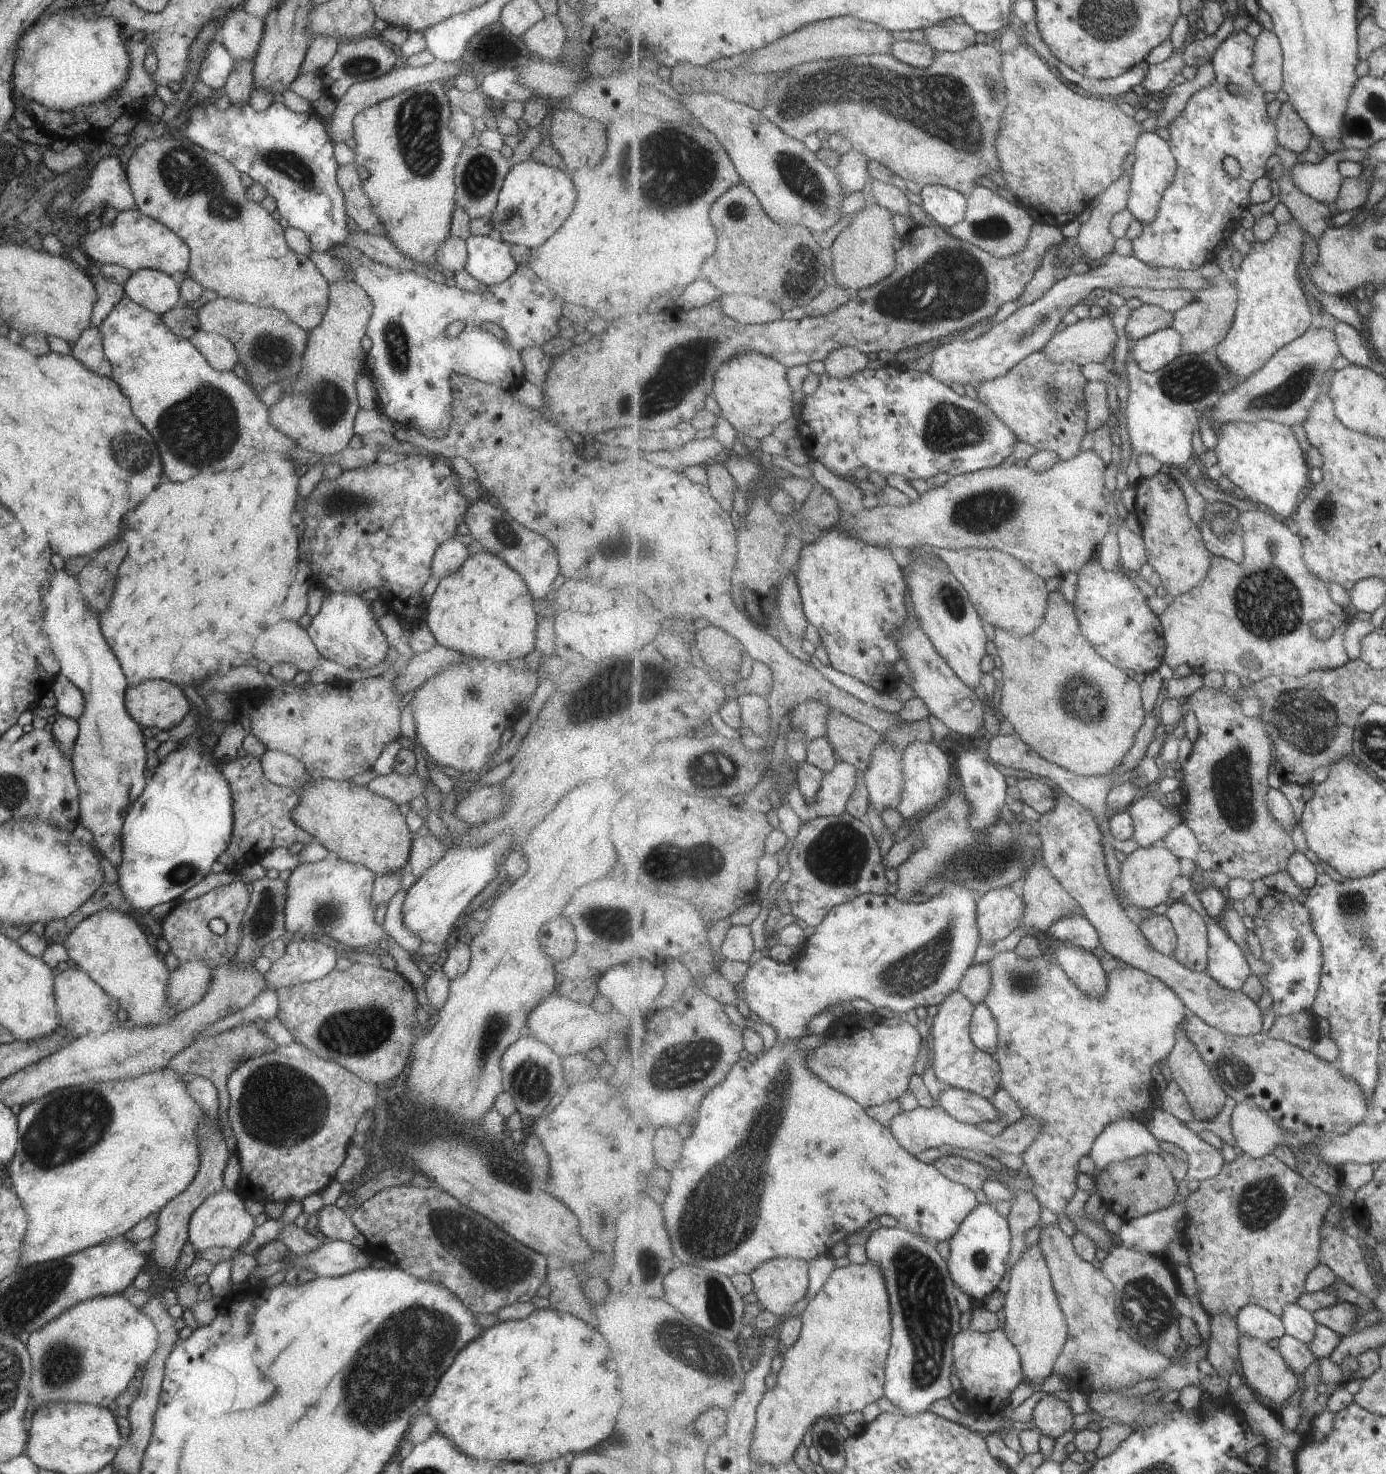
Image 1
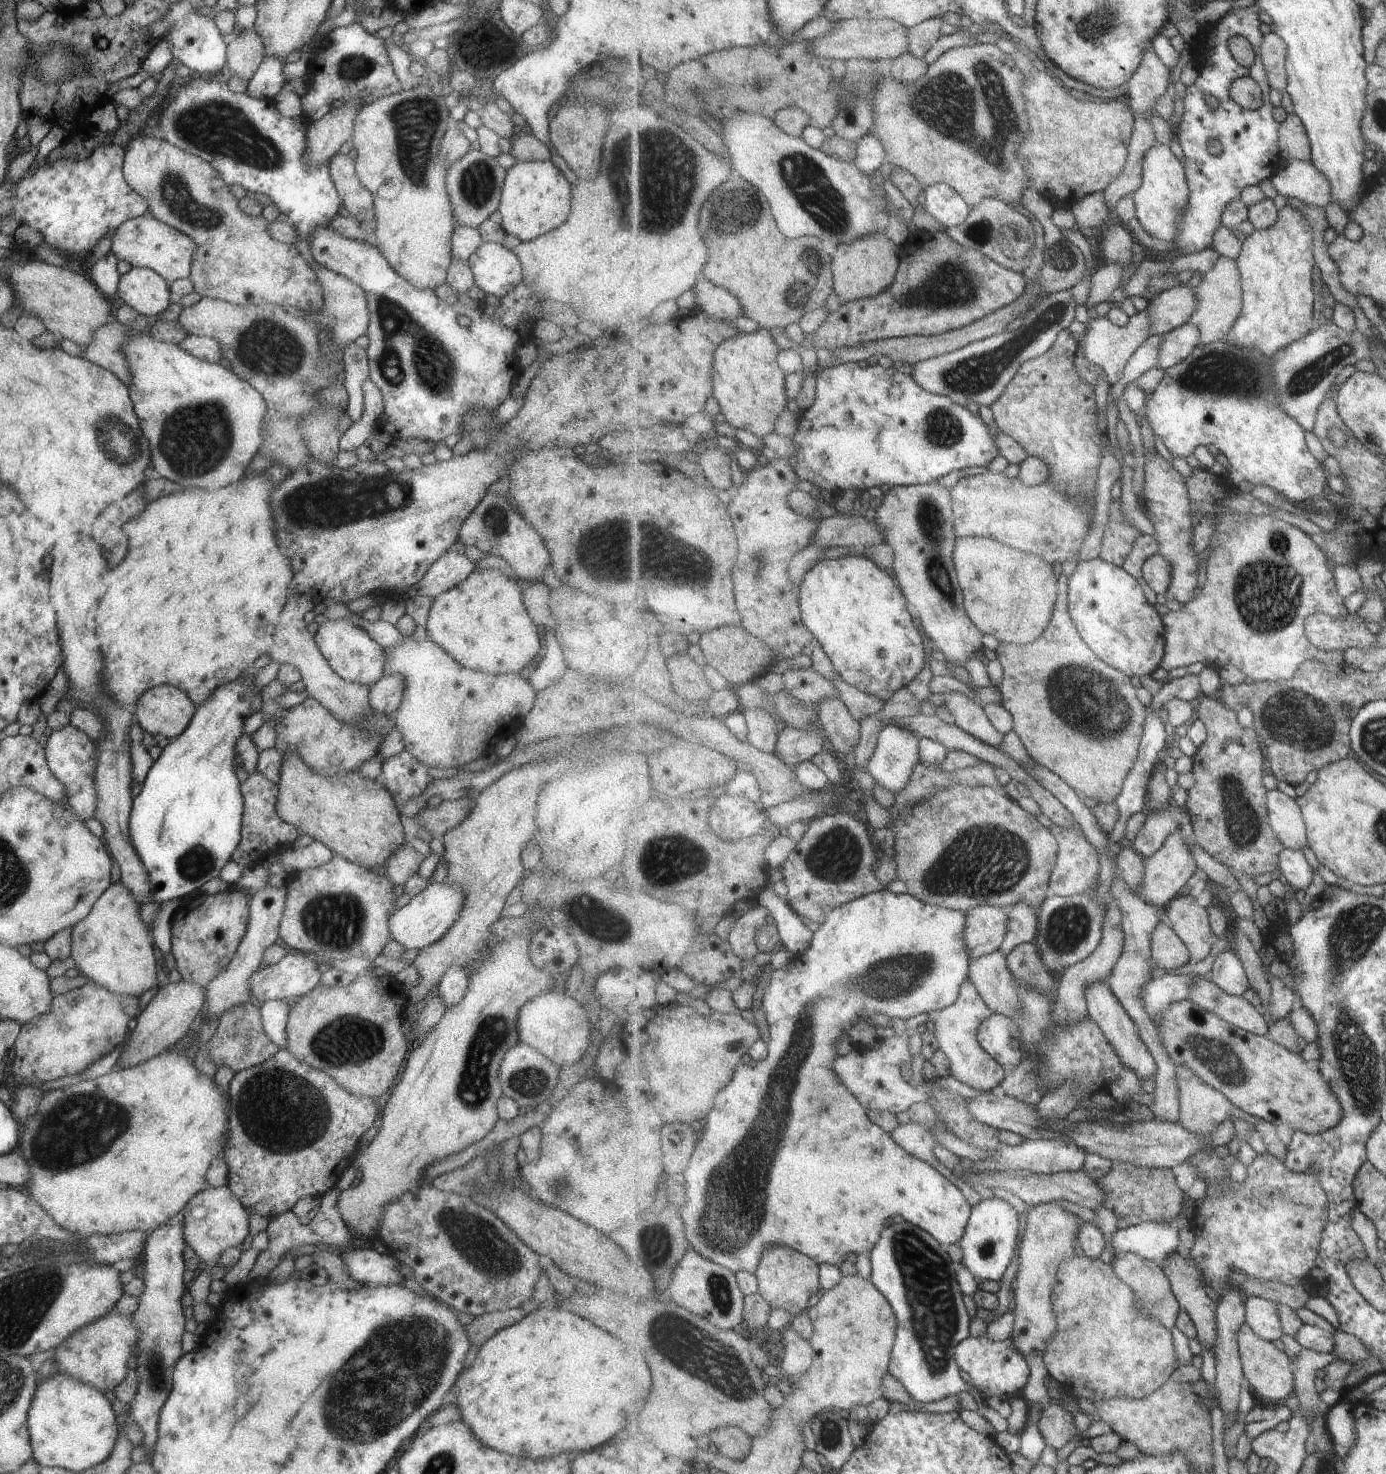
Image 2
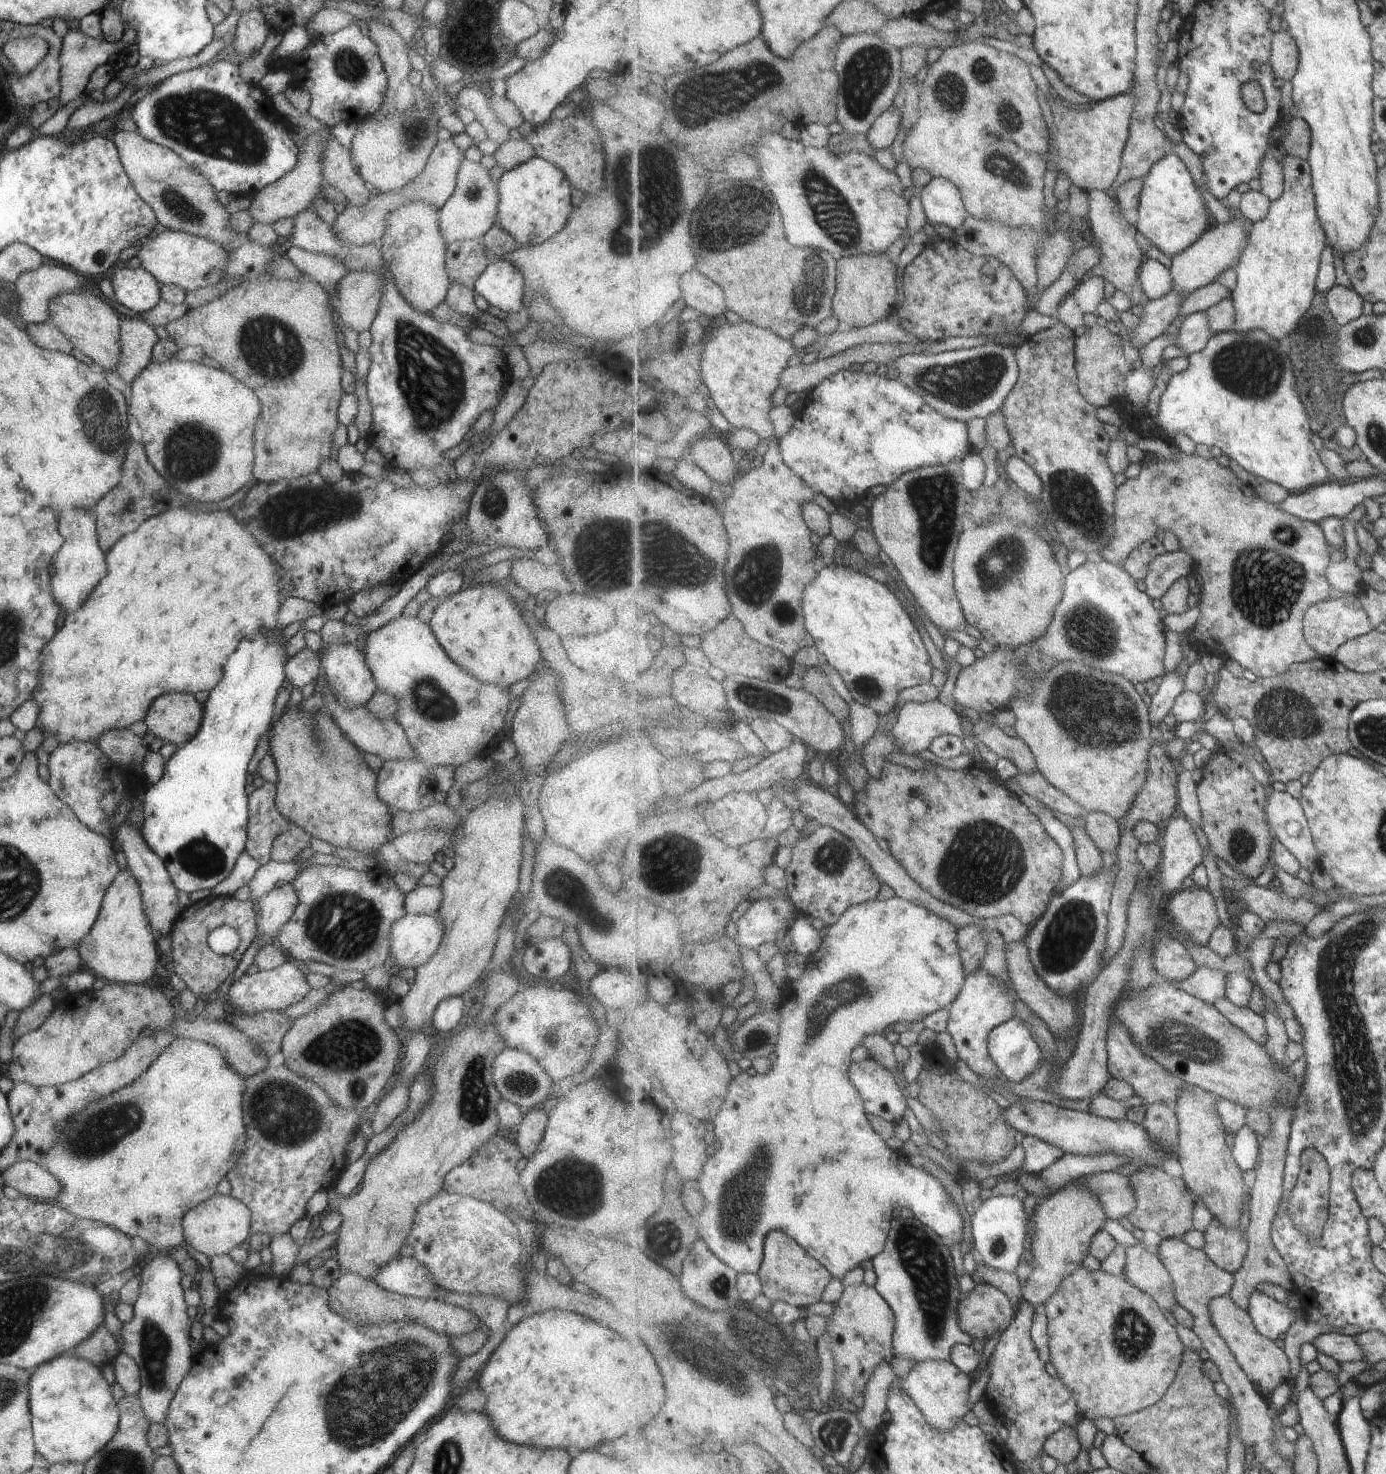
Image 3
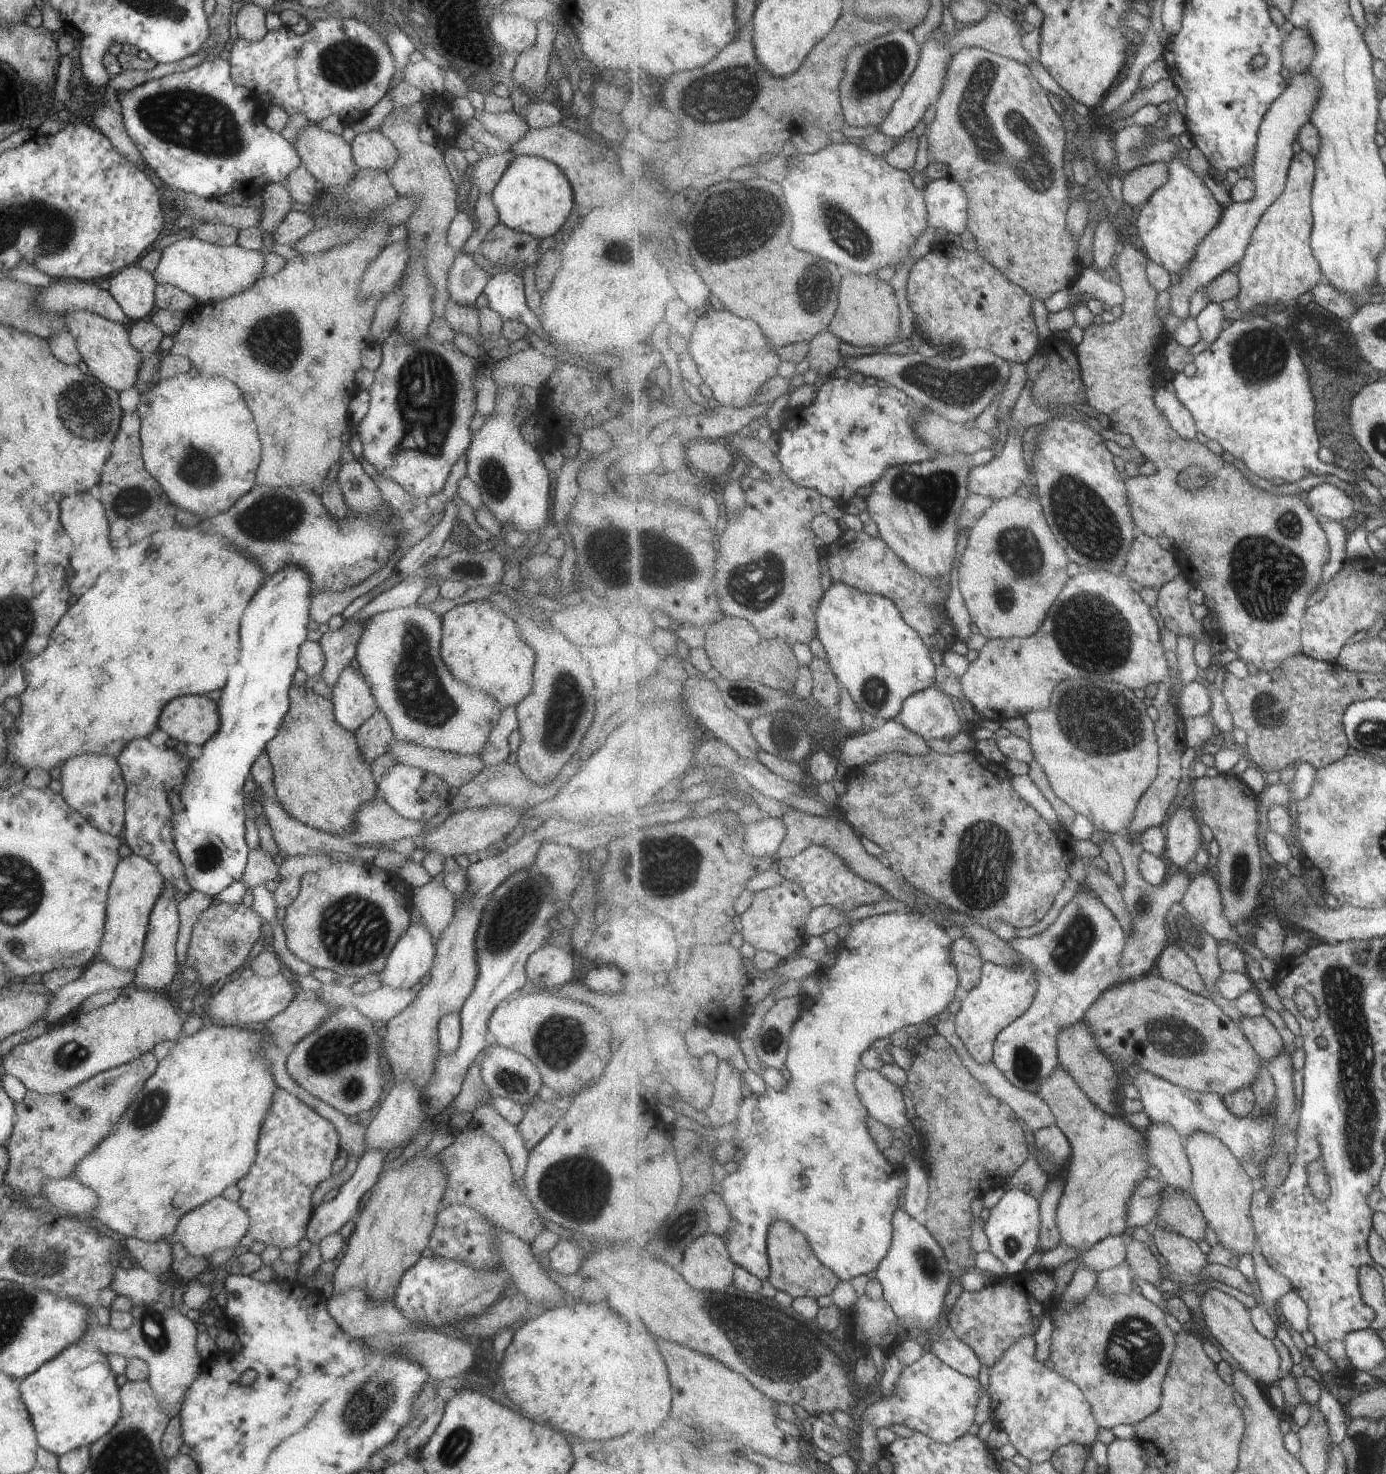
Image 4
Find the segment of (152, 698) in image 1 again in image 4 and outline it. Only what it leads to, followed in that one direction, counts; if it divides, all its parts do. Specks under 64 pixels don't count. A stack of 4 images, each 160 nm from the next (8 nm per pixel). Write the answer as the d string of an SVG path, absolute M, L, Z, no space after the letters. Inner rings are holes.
M179 695L159 713L156 728L183 744L202 746L218 729L216 703L205 695Z

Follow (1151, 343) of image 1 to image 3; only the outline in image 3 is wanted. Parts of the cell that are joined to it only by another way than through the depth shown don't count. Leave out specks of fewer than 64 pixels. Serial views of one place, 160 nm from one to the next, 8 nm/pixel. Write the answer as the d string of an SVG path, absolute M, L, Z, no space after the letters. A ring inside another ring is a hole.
M1206 312L1193 313L1185 318L1179 337L1179 346L1187 356L1201 352L1213 336L1210 320Z

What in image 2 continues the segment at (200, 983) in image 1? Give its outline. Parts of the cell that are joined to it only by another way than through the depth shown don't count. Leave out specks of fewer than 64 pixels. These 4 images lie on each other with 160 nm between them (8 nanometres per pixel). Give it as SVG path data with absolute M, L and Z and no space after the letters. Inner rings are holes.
M181 980L179 983L168 983L164 988L157 988L157 993L151 998L150 1003L134 1018L136 1020L134 1030L128 1031L129 1036L127 1036L127 1040L125 1040L119 1057L116 1060L116 1066L115 1064L113 1065L113 1070L120 1071L121 1069L138 1065L139 1063L145 1062L148 1058L157 1056L157 1054L173 1047L197 1021L198 1016L201 1014L203 1004L204 990L195 983Z

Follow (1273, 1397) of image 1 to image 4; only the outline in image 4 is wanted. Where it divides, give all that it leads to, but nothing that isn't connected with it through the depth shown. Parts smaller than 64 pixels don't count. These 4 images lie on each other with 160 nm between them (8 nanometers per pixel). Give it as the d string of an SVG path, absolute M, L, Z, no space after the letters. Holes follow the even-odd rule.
M1210 1289L1203 1293L1202 1314L1207 1330L1247 1374L1268 1385L1275 1385L1283 1378L1280 1352L1271 1339L1256 1329L1245 1304L1221 1290Z

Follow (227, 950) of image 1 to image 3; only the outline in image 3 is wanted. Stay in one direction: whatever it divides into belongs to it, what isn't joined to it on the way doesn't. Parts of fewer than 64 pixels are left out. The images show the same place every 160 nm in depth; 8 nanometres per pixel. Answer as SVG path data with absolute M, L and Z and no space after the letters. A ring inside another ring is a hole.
M205 897L192 905L192 908L177 917L172 924L169 934L171 937L171 958L170 970L176 973L186 988L193 994L206 996L211 991L221 988L223 980L235 970L237 963L256 936L255 903L246 899L239 901L231 897ZM221 925L232 926L240 936L240 944L231 954L215 954L207 944L206 938L209 932Z

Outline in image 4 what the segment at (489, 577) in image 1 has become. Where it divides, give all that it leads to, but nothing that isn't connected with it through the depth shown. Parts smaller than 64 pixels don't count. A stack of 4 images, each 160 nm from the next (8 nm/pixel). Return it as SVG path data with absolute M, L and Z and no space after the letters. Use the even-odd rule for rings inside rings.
M492 599L453 607L440 617L440 655L447 670L469 688L491 695L501 710L514 707L529 694L534 650L518 634L516 622L498 611Z

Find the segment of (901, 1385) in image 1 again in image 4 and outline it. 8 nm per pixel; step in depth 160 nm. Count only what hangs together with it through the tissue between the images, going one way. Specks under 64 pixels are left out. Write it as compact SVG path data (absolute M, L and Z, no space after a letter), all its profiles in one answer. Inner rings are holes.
M905 1209L897 1210L892 1220L892 1248L880 1262L875 1278L883 1285L883 1297L910 1329L919 1329L923 1325L929 1332L935 1332L947 1291L952 1285L953 1269L944 1248L929 1229Z

